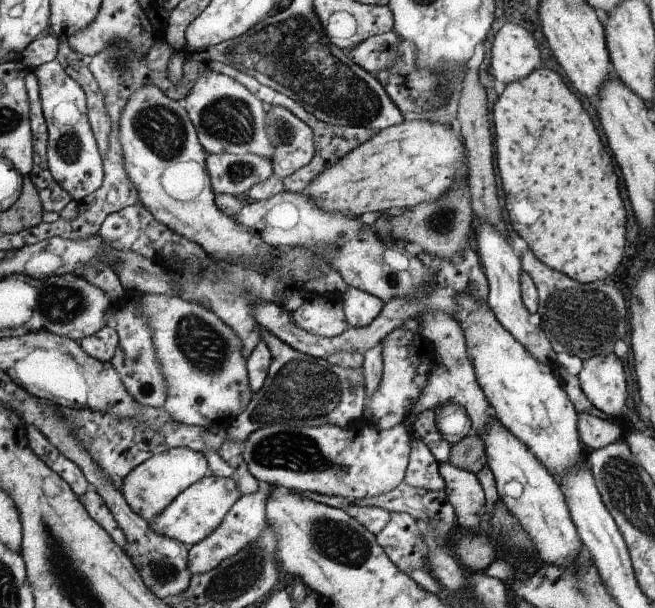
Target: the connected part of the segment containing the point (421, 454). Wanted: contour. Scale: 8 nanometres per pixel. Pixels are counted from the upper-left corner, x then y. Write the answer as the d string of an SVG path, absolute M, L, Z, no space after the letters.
M411 436L411 454L403 482L411 487L427 491L444 491L445 480L439 471L439 462L432 451L422 442Z

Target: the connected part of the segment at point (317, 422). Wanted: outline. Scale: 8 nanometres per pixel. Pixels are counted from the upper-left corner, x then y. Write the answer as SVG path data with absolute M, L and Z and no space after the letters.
M260 327L259 333L273 354L270 374L263 388L256 391L247 409L226 428L228 438L244 443L251 432L263 426L286 422L302 427L334 425L348 429L352 422L364 416L367 393L361 370L345 369L302 354L267 328Z

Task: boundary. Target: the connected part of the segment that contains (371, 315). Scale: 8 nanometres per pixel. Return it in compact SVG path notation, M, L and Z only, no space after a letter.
M348 287L343 294L343 311L350 327L365 327L376 320L385 303L376 295Z

